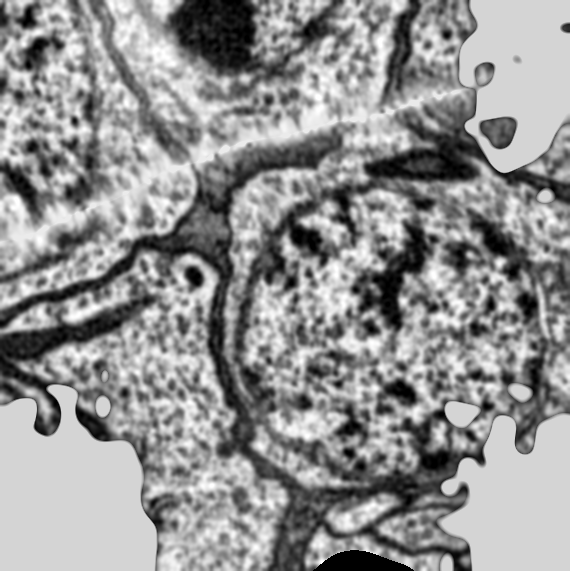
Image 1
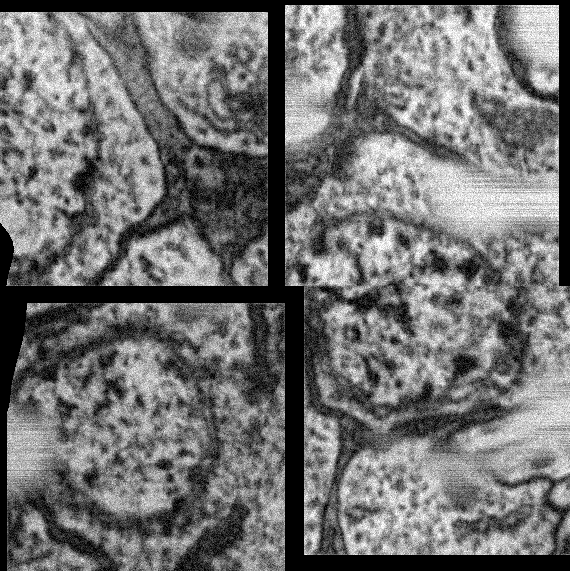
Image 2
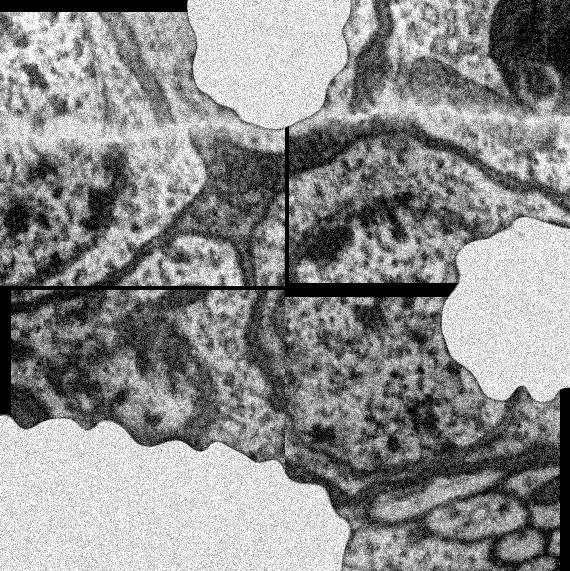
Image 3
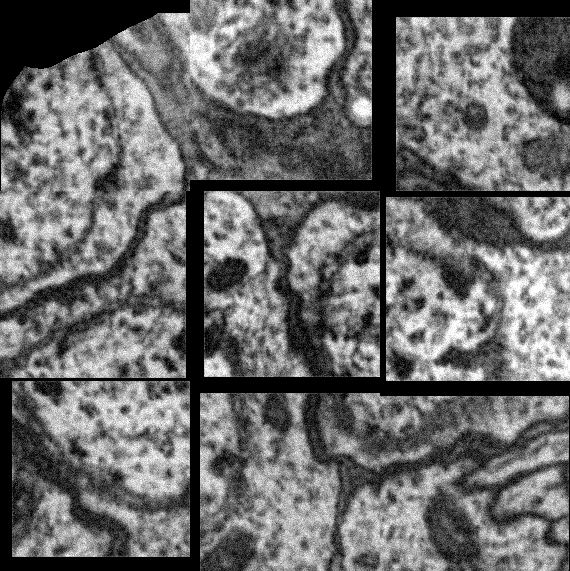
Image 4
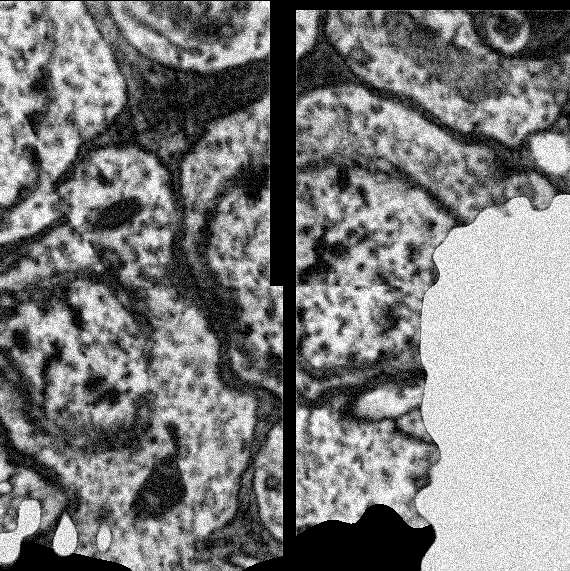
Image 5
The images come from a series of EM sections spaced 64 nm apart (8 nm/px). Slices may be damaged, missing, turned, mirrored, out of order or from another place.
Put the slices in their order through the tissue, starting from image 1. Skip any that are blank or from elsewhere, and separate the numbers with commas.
1, 3, 5, 2, 4

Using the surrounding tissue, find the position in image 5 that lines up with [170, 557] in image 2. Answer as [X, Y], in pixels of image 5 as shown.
[126, 488]

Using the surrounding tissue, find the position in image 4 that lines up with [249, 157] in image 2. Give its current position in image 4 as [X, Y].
[261, 128]

